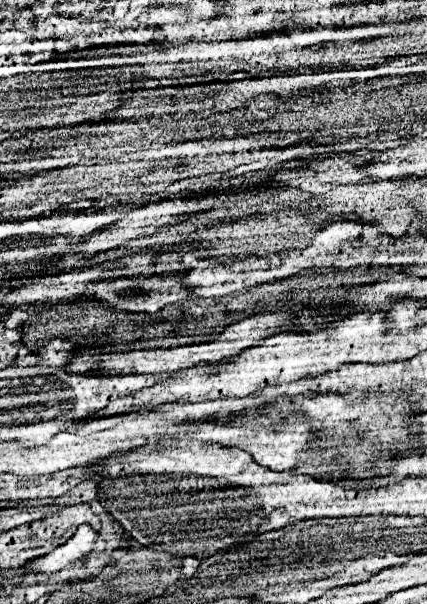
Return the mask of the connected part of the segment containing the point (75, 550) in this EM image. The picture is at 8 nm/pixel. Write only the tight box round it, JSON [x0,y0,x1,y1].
[22,524,98,576]

